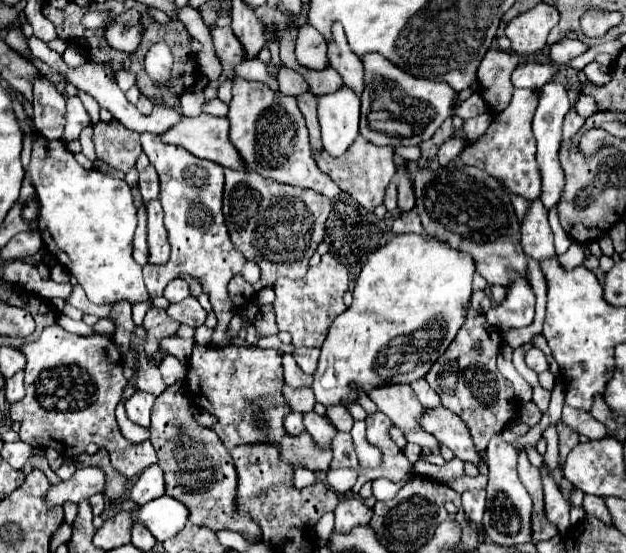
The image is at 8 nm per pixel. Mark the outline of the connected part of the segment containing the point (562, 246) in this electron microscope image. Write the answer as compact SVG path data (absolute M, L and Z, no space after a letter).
M551 211L549 213L549 225L553 229L553 235L555 235L555 249L557 249L557 255L565 253L569 249L569 245L573 243L573 239L563 231L563 227L559 225L559 219L557 219L557 211Z

